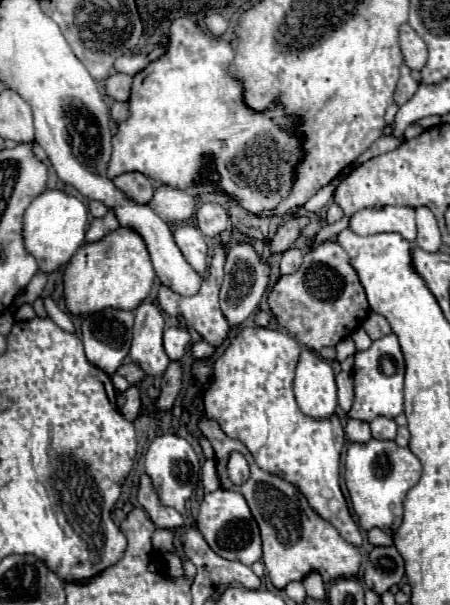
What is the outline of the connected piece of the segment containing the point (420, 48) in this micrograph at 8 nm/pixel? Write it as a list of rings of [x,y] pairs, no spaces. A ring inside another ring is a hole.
[[[402,24],[398,30],[398,42],[406,66],[412,70],[420,70],[428,60],[428,48],[424,40],[408,24]]]

